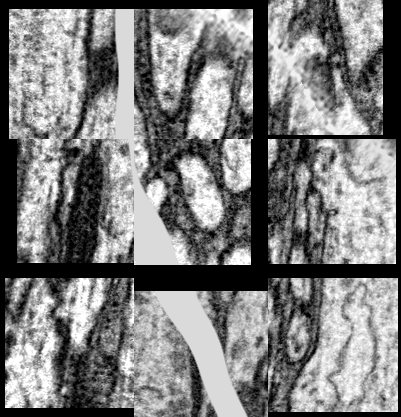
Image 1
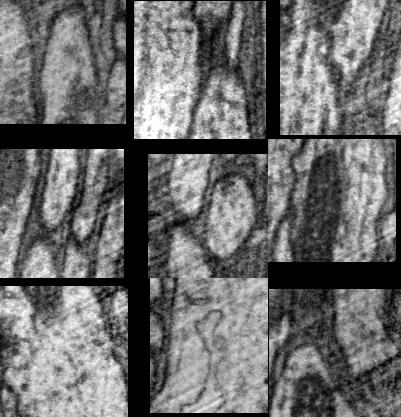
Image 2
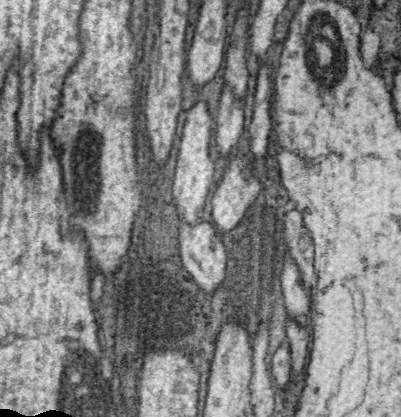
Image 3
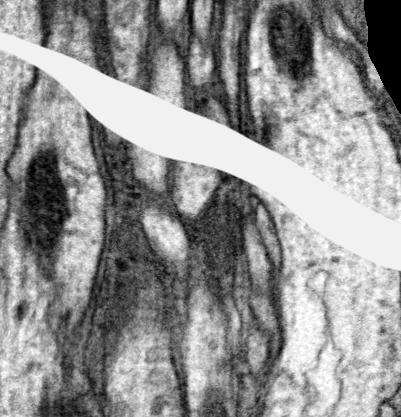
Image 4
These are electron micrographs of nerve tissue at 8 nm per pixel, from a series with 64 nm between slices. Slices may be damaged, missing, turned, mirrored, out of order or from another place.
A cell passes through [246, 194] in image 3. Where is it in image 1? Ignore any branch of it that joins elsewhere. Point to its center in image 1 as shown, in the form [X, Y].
[246, 146]

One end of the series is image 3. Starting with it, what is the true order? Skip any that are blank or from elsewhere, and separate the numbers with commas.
3, 4, 2, 1

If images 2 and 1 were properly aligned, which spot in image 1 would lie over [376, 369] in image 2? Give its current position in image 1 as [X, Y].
[375, 40]

